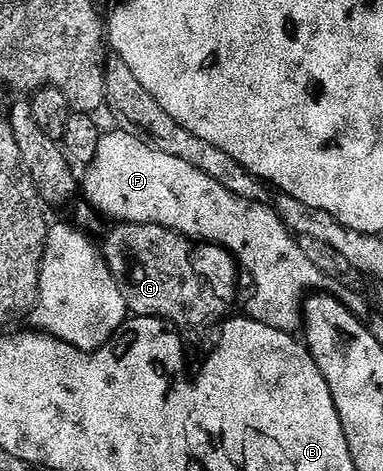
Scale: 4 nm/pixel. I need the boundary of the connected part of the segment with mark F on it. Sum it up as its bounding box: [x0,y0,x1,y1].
[82,128,330,332]

